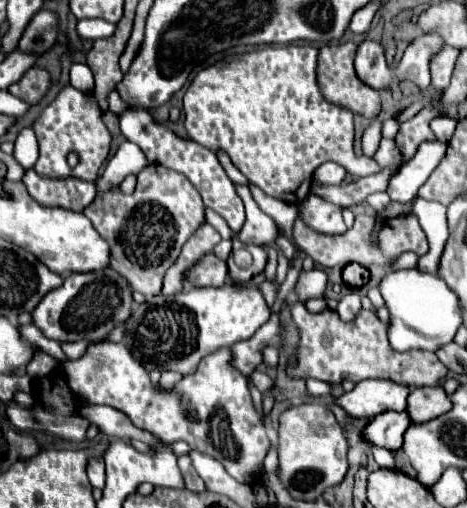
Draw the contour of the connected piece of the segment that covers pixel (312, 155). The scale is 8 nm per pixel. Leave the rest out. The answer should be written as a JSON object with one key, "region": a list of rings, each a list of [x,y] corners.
{"region":[[[293,44],[287,48],[265,48],[227,56],[203,68],[193,78],[183,98],[183,124],[189,138],[213,152],[225,150],[249,182],[257,184],[265,194],[289,204],[301,204],[309,196],[313,172],[327,160],[345,166],[353,176],[379,172],[375,160],[367,156],[357,158],[353,154],[353,112],[331,104],[321,94],[315,74],[317,56],[319,50],[315,46]]]}

